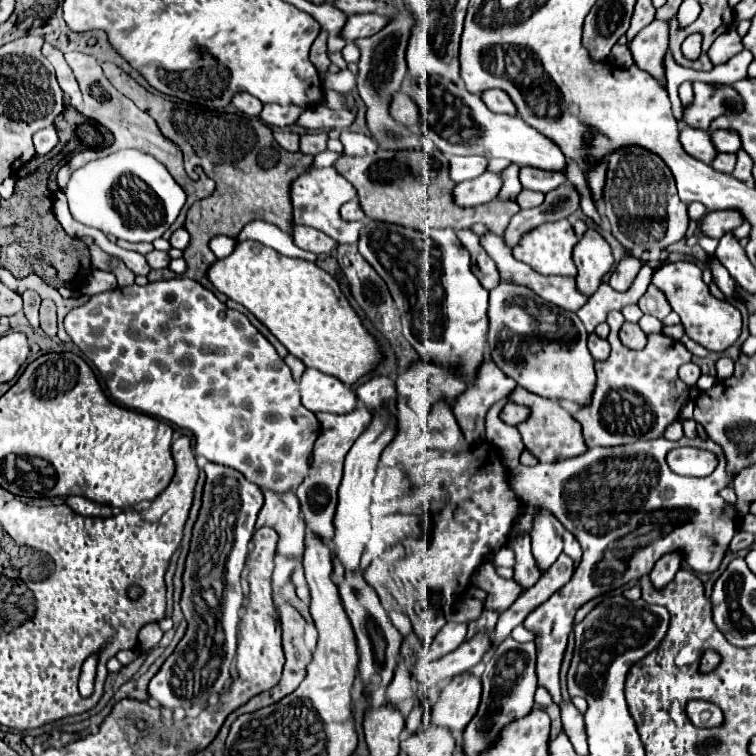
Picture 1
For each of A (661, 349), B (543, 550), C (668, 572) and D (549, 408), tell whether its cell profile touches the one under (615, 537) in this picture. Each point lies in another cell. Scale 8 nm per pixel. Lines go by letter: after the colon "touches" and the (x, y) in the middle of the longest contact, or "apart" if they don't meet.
A: touches (625, 444)
B: touches (553, 515)
C: touches (664, 555)
D: touches (563, 458)

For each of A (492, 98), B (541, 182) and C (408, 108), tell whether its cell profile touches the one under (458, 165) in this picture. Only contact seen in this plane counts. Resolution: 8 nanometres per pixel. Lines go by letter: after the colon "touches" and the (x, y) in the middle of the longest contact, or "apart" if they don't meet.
A: apart
B: apart
C: apart

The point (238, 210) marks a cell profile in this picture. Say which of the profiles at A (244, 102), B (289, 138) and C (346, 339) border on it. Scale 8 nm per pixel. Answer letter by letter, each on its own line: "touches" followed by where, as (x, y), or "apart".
A: touches (249, 115)
B: touches (281, 145)
C: touches (209, 278)

